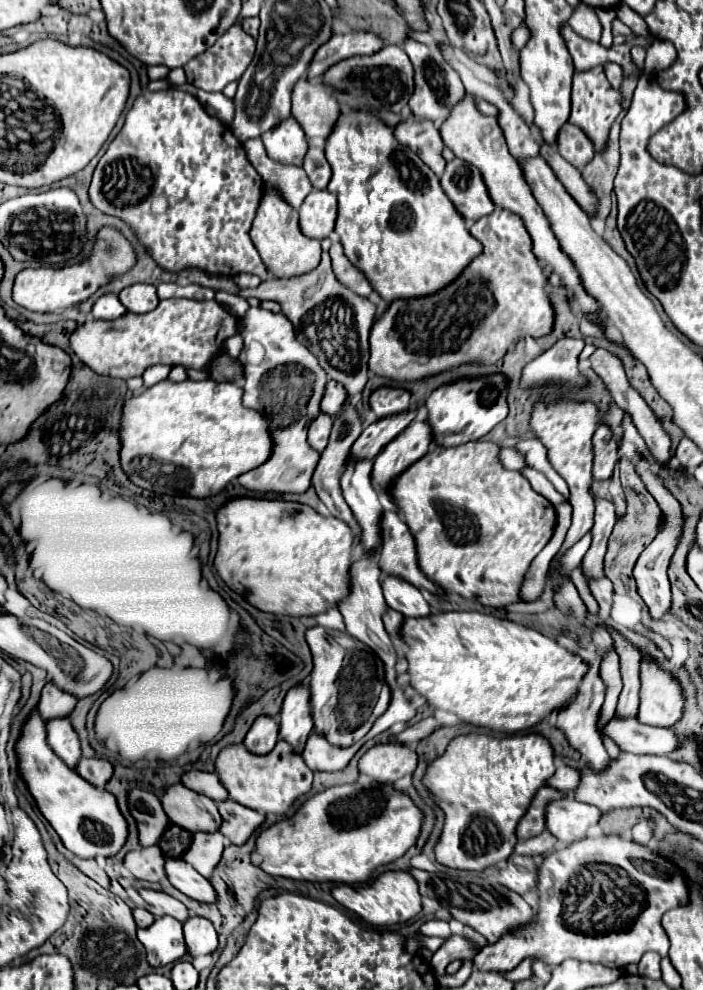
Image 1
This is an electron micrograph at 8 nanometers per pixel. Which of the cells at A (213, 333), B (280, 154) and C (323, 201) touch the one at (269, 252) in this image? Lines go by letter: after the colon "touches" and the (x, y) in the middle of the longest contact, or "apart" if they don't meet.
A: apart
B: apart
C: touches (304, 231)

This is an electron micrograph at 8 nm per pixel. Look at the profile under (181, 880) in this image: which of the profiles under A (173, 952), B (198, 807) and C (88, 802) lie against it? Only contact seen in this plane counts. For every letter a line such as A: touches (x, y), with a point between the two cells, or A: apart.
A: apart
B: apart
C: apart

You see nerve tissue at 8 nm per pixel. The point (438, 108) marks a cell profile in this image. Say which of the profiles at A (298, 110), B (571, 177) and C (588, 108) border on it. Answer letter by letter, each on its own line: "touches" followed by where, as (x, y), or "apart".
A: apart
B: apart
C: apart

